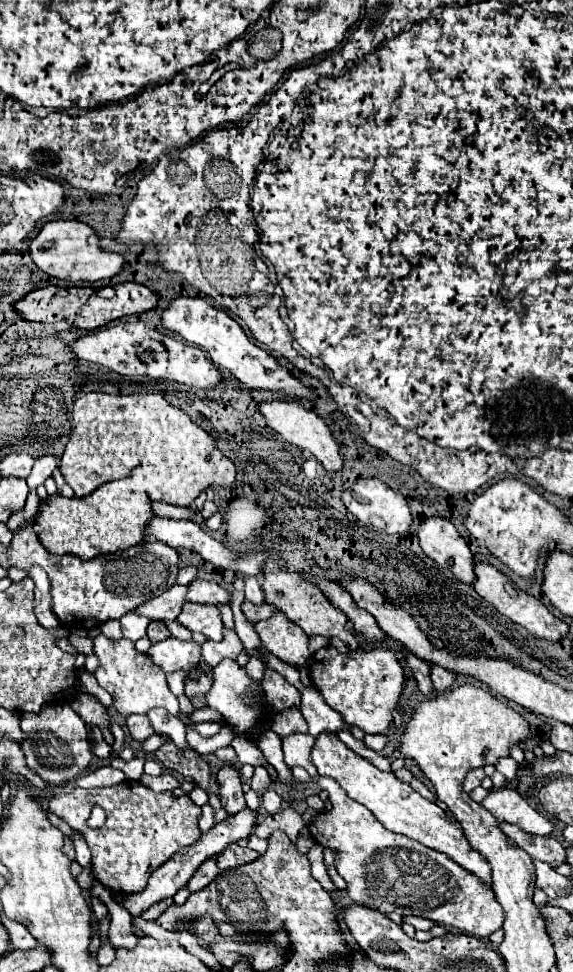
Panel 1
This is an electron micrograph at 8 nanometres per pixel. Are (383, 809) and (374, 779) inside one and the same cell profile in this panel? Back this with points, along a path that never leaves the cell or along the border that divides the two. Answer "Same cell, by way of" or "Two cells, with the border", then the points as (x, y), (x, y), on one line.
Same cell, by way of (376, 800)

